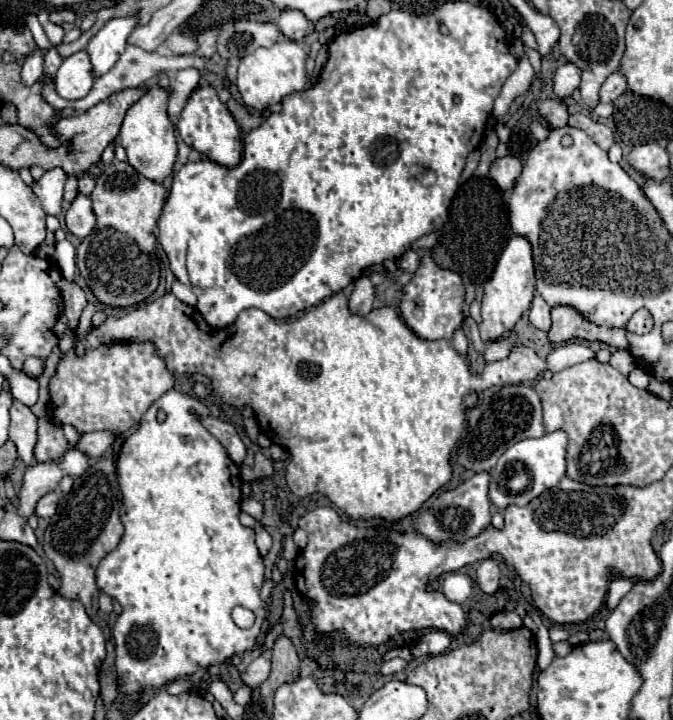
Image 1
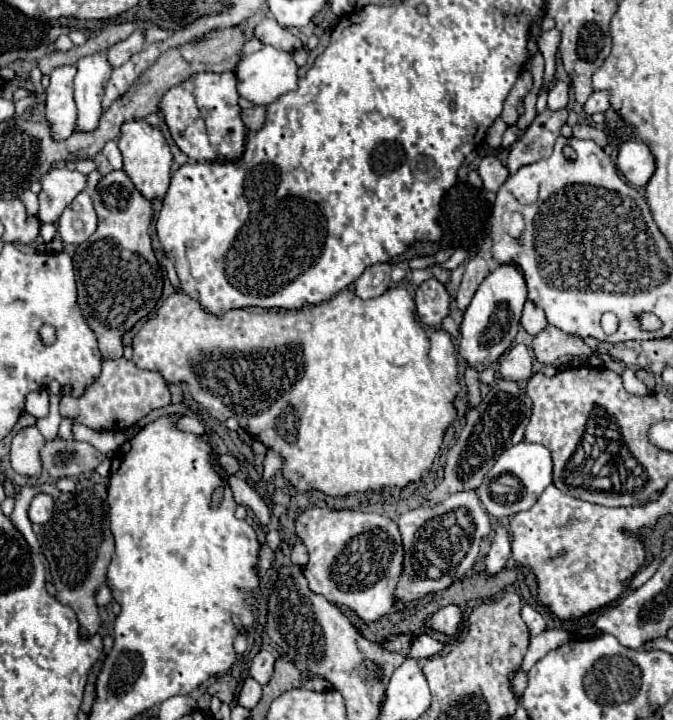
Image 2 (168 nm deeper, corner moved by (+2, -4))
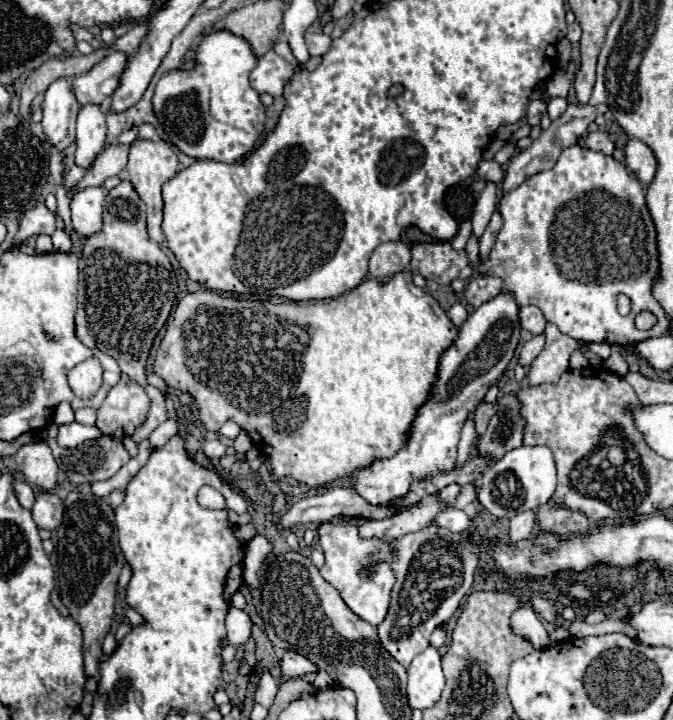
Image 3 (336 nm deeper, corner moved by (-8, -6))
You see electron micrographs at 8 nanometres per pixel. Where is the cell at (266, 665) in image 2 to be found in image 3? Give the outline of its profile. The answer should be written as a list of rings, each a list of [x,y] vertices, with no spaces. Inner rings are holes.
[[[286,651],[282,661],[280,661],[280,669],[284,673],[284,677],[304,677],[304,675],[310,675],[310,673],[316,673],[318,667],[306,659],[304,655],[296,653],[296,651]]]

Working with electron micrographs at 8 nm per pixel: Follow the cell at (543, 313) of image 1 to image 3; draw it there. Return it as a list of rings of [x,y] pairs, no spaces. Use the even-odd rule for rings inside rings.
[[[534,305],[520,307],[518,317],[520,317],[520,325],[522,325],[522,329],[530,331],[532,335],[542,333],[542,331],[544,331],[544,327],[546,327],[546,319],[544,319],[542,311],[540,311],[538,307],[534,307]]]

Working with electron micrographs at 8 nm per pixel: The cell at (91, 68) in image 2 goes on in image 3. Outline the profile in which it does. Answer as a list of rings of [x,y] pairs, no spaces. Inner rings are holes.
[[[84,105],[76,125],[76,165],[90,169],[94,159],[104,151],[106,113],[98,105]]]

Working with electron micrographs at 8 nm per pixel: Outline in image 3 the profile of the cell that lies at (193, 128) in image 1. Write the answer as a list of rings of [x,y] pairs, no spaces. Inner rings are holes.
[[[226,29],[204,33],[194,47],[194,67],[166,71],[154,89],[154,115],[162,123],[170,143],[174,143],[182,153],[194,159],[234,163],[246,157],[256,147],[266,123],[266,107],[262,105],[258,91],[252,89],[248,81],[250,71],[256,67],[256,63],[258,57],[254,55],[250,43],[244,37],[238,37]]]

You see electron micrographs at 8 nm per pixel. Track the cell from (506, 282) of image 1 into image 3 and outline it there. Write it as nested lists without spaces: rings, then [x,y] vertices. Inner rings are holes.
[[[502,291],[492,301],[474,309],[458,329],[454,343],[440,355],[436,381],[430,389],[428,401],[416,411],[406,447],[394,453],[394,457],[376,459],[368,467],[358,469],[350,477],[350,487],[370,505],[386,505],[398,497],[404,497],[414,481],[454,469],[460,429],[468,415],[482,403],[486,391],[508,367],[518,345],[518,337],[518,305],[512,301],[510,293]]]

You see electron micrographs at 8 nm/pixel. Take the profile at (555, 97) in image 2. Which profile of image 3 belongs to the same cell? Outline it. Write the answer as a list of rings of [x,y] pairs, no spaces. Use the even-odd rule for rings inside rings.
[[[556,97],[556,99],[552,99],[552,101],[548,103],[548,117],[550,117],[550,121],[558,119],[558,117],[564,113],[564,109],[566,109],[566,107],[568,107],[566,99],[562,99],[562,97]]]

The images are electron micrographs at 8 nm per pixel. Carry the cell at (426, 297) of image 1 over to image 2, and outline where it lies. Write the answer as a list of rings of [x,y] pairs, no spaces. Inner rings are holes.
[[[426,279],[416,289],[416,309],[420,323],[428,325],[430,329],[440,329],[442,321],[450,315],[450,297],[446,293],[446,287],[436,279]]]

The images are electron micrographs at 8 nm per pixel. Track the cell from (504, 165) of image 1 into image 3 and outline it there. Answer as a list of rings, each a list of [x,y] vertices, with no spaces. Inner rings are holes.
[[[480,161],[476,173],[484,179],[484,181],[494,181],[494,183],[500,183],[504,179],[504,171],[502,171],[502,165],[498,165],[496,161]]]

